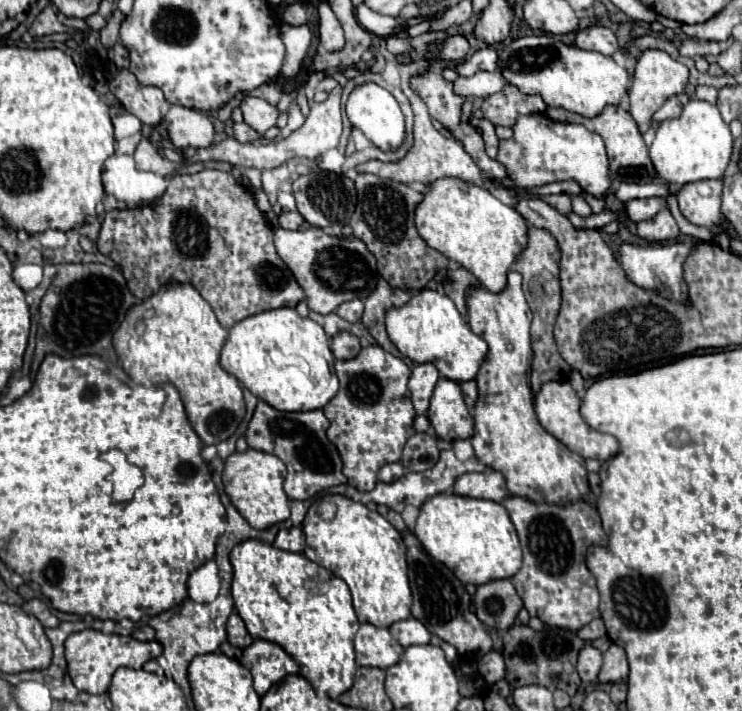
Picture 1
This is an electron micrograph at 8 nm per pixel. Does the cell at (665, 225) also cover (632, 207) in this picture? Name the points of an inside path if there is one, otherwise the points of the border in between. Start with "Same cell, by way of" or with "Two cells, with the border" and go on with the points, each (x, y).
Two cells, with the border (637, 224), (640, 221), (647, 221), (648, 219), (654, 218), (656, 215), (658, 215), (658, 213), (660, 213), (660, 211), (669, 210)

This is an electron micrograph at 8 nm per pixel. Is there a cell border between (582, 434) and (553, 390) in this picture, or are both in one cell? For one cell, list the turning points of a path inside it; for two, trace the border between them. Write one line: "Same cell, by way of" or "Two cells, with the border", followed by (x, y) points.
Same cell, by way of (576, 431)

